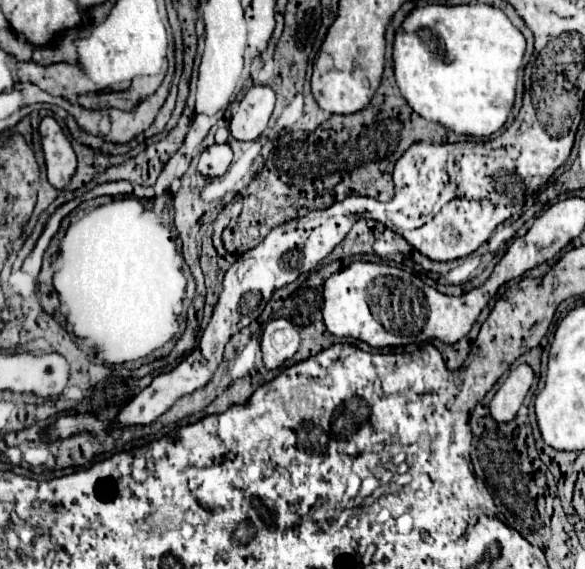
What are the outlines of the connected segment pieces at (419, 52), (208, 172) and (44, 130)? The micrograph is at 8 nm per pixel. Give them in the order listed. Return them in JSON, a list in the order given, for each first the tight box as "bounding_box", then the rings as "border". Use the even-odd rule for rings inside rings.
[{"bounding_box":[394,5,526,137],"border":[[[424,5],[424,7],[416,7],[406,21],[402,23],[402,33],[396,35],[396,43],[394,43],[394,75],[396,75],[396,83],[404,95],[404,99],[408,101],[408,105],[426,121],[434,121],[444,125],[446,129],[458,133],[458,135],[470,135],[470,137],[490,137],[492,133],[496,133],[498,129],[502,129],[502,125],[506,123],[508,115],[512,113],[514,101],[516,101],[516,83],[518,83],[518,71],[522,65],[522,57],[526,51],[526,39],[524,35],[510,23],[510,19],[496,7],[490,5],[458,5],[458,7],[446,7],[446,5]]]},{"bounding_box":[198,145,232,179],"border":[[[212,145],[200,155],[198,171],[206,179],[214,179],[224,175],[230,163],[232,163],[232,149],[228,145]]]},{"bounding_box":[40,117,76,189],"border":[[[46,117],[40,123],[40,135],[46,155],[48,181],[52,187],[64,189],[76,173],[76,153],[52,117]]]}]

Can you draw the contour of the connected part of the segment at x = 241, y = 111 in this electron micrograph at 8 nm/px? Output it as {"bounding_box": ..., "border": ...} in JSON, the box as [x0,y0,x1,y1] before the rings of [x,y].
{"bounding_box":[230,87,276,141],"border":[[[252,87],[232,115],[230,131],[238,141],[254,141],[266,129],[268,119],[274,109],[276,95],[270,87]]]}

